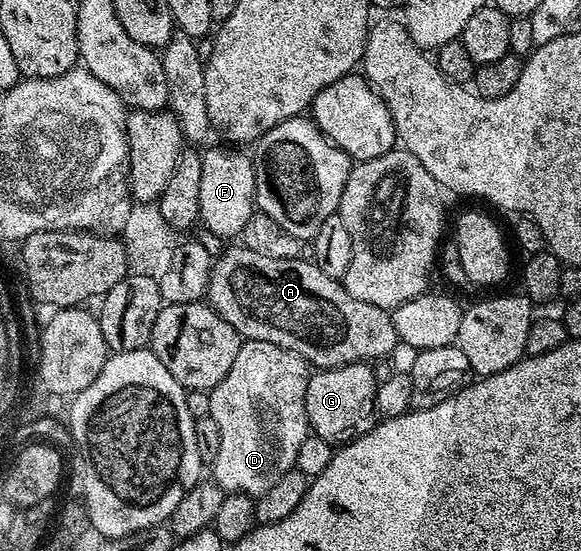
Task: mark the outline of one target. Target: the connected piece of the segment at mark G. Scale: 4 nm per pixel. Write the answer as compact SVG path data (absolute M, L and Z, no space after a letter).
M364 361L340 365L334 369L317 369L307 383L307 419L312 436L327 439L334 447L350 444L364 433L374 432L375 395L378 383L374 366Z

